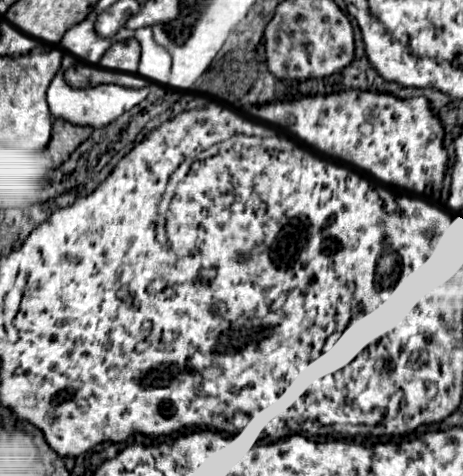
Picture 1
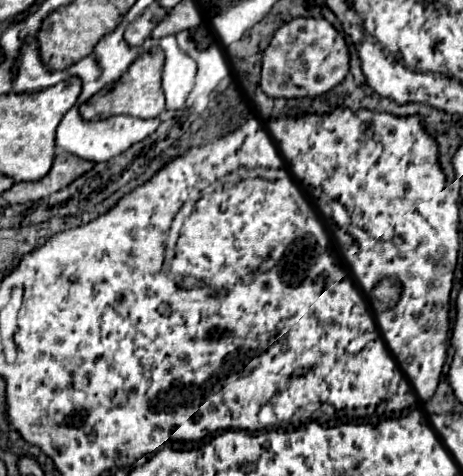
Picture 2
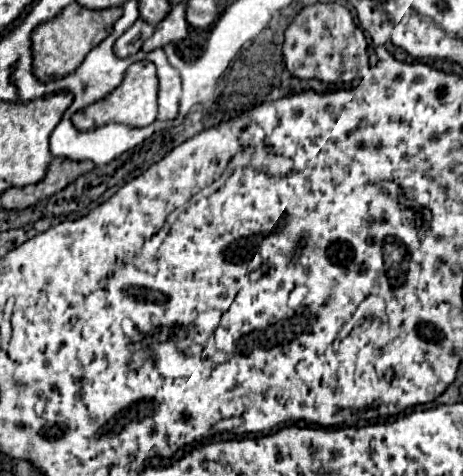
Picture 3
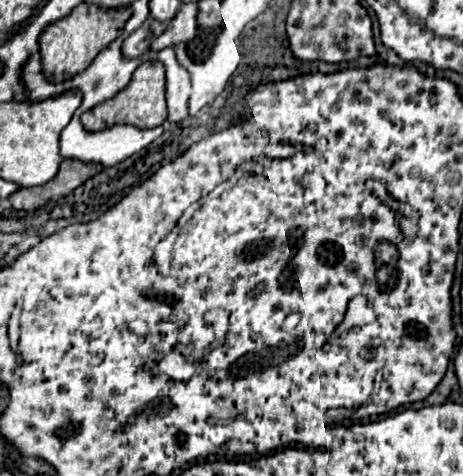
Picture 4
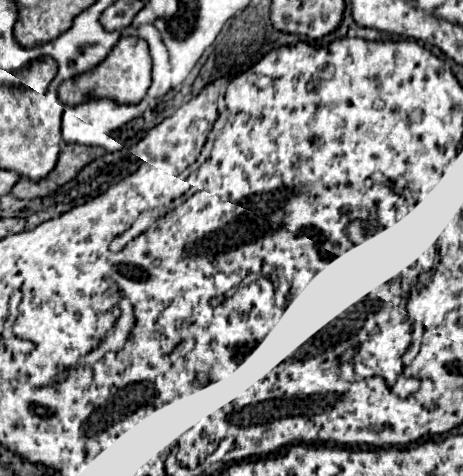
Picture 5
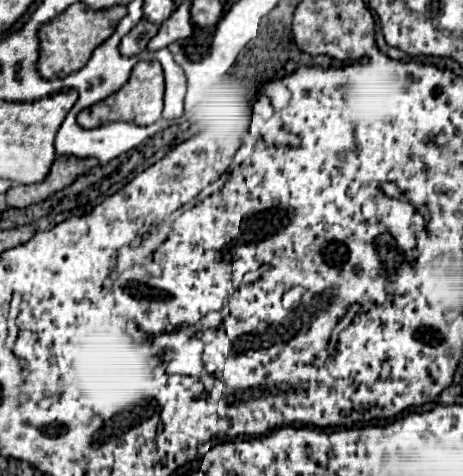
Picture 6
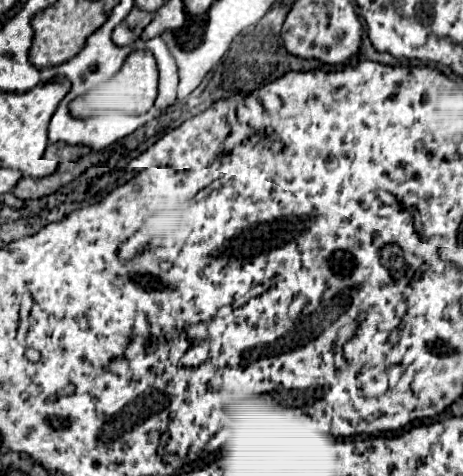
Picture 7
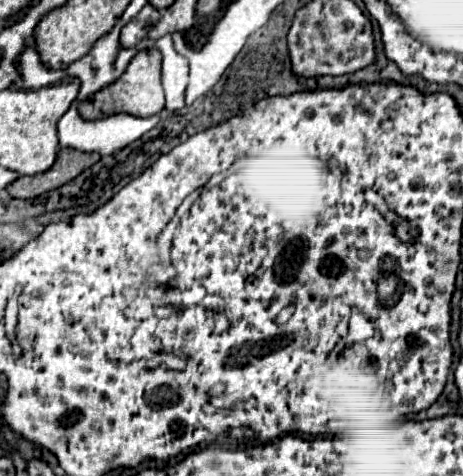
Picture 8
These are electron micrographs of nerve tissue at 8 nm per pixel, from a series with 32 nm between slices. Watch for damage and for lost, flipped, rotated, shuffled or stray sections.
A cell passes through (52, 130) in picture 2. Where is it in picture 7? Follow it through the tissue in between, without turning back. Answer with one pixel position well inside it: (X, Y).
(9, 130)

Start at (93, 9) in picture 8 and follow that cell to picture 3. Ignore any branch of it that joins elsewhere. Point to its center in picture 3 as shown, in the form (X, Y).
(60, 46)

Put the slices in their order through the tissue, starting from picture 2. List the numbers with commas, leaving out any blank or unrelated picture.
2, 1, 8, 4, 3, 6, 7, 5

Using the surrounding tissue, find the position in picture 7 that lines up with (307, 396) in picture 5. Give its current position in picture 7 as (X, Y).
(303, 388)

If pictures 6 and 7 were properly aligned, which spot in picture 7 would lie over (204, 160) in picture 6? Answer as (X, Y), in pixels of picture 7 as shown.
(197, 149)

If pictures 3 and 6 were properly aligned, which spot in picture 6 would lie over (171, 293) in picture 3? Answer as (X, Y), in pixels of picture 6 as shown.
(176, 291)

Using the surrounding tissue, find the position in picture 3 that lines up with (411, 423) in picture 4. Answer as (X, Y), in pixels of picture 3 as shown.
(421, 423)

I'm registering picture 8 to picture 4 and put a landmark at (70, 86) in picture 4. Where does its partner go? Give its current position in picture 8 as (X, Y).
(67, 75)

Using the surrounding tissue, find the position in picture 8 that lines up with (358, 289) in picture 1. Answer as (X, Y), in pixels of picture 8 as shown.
(359, 309)

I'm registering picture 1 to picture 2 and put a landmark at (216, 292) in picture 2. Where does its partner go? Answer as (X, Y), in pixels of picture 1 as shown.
(208, 265)

